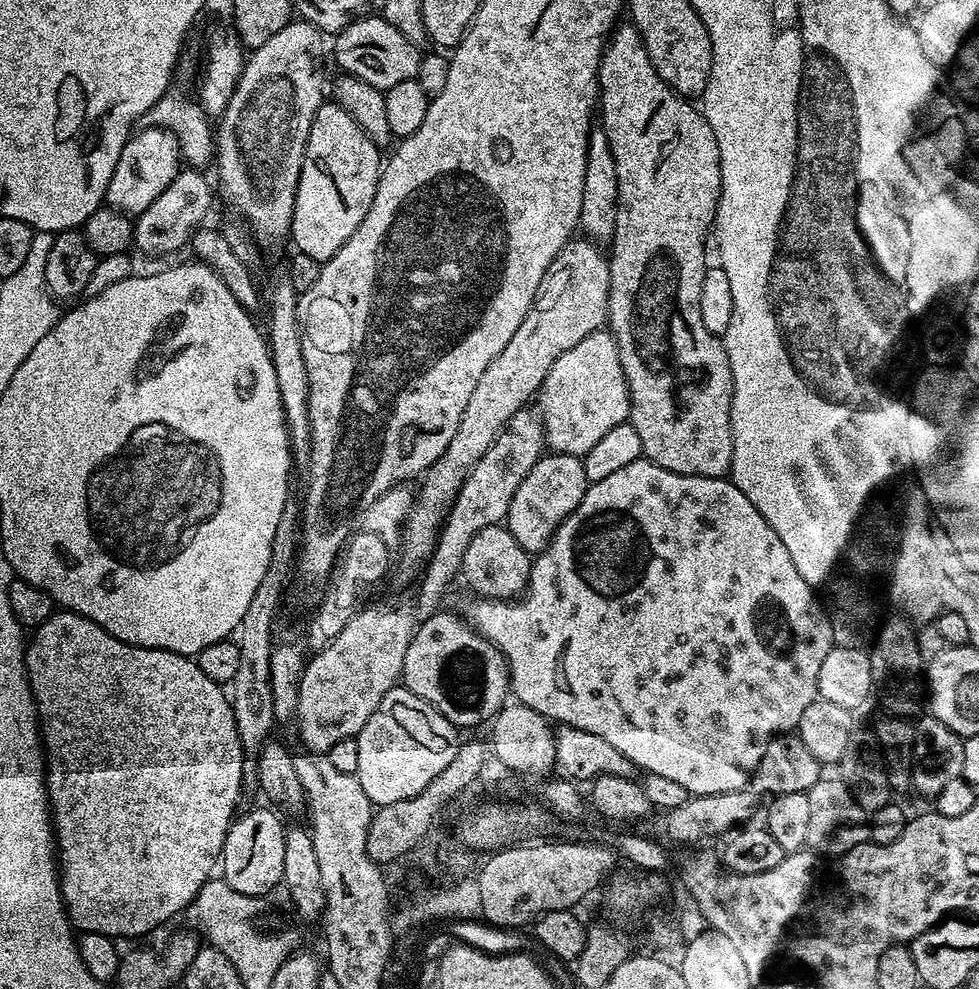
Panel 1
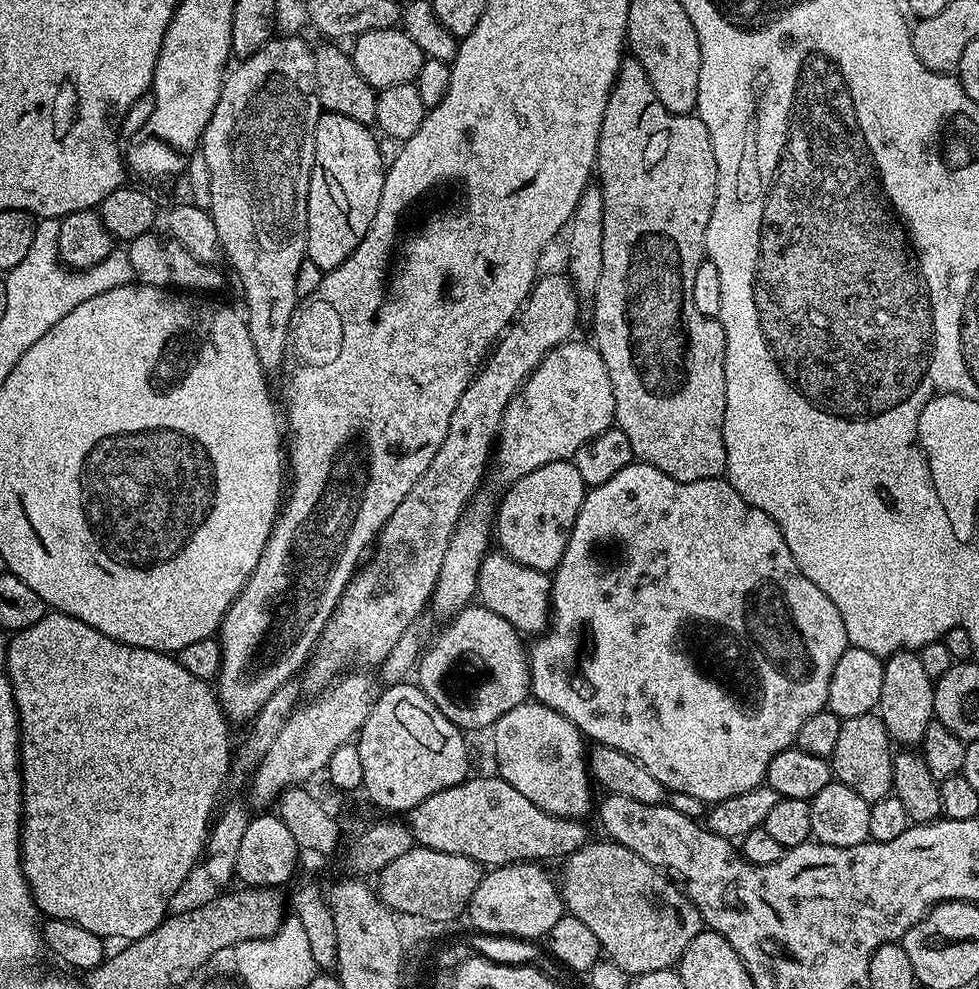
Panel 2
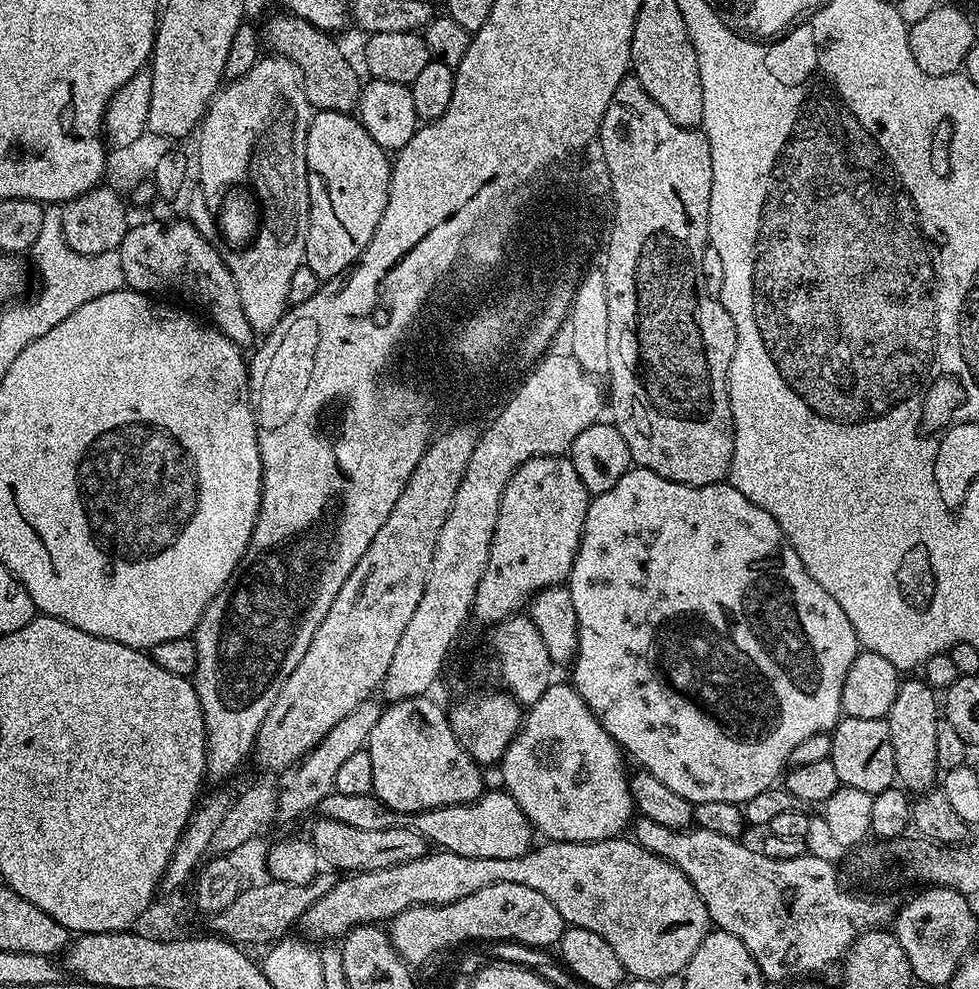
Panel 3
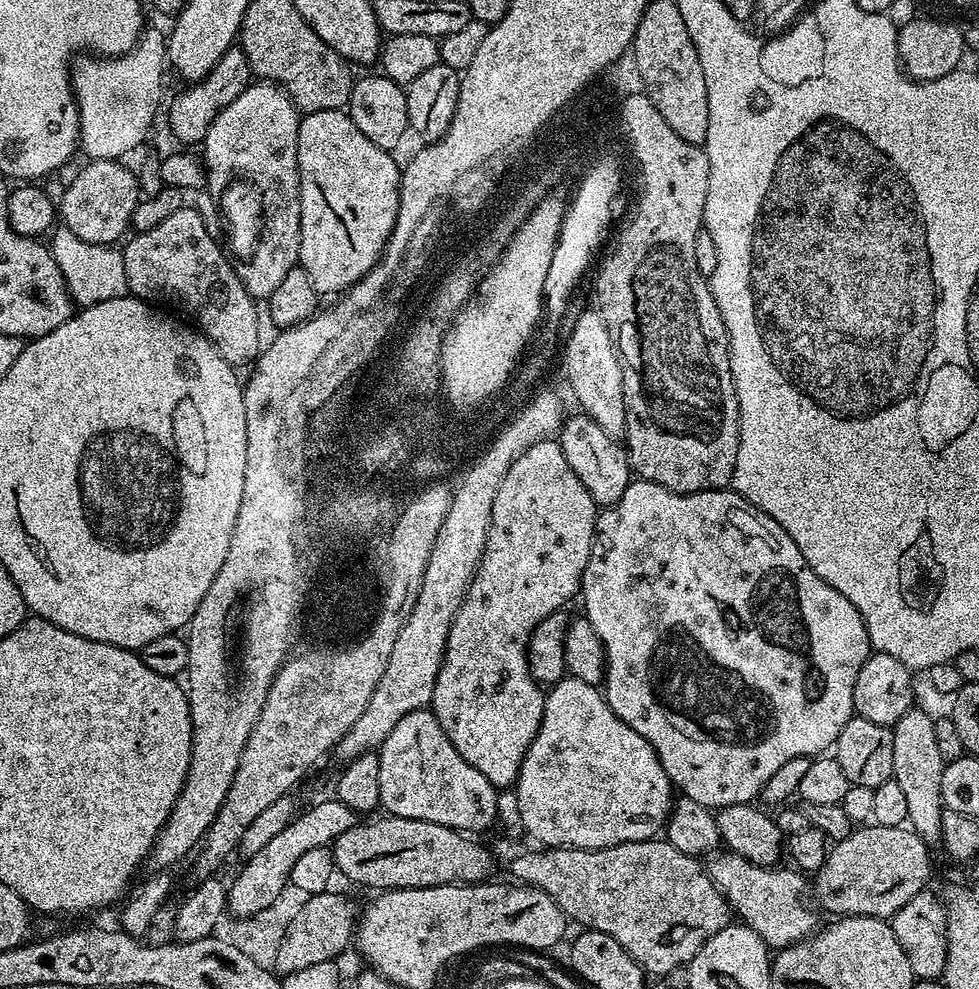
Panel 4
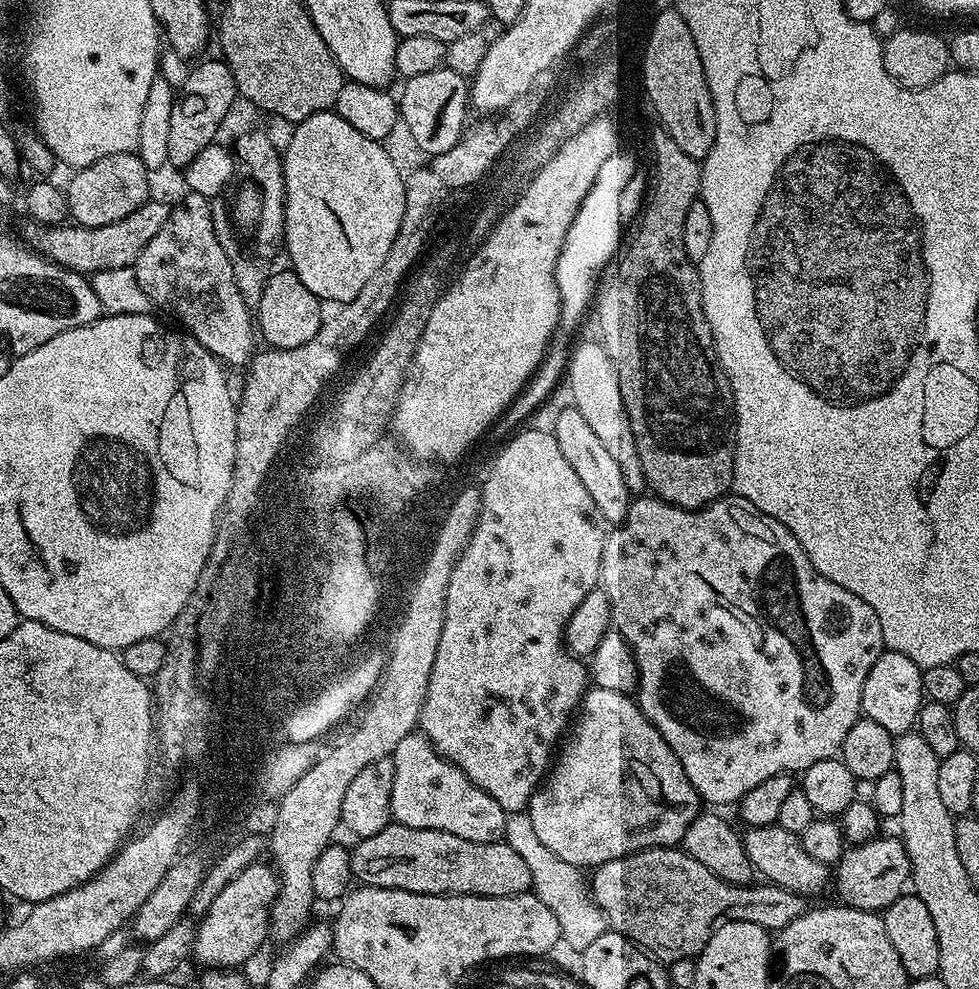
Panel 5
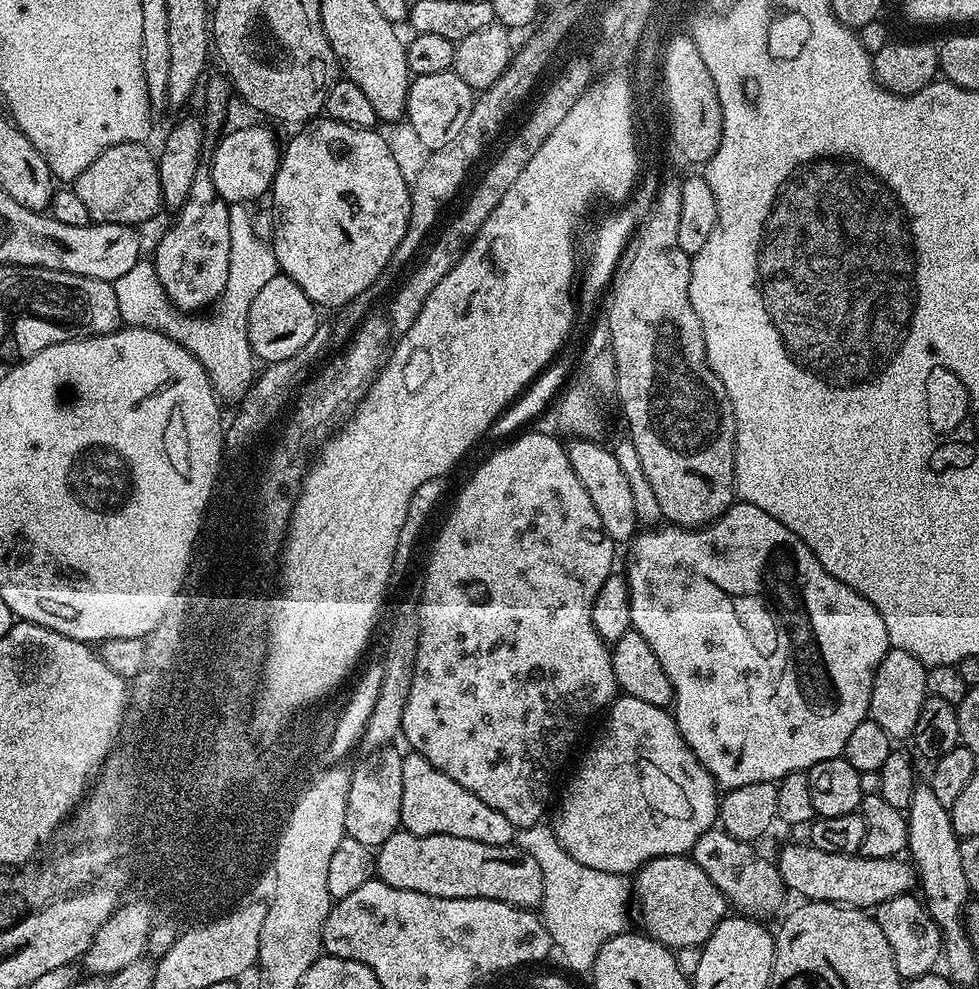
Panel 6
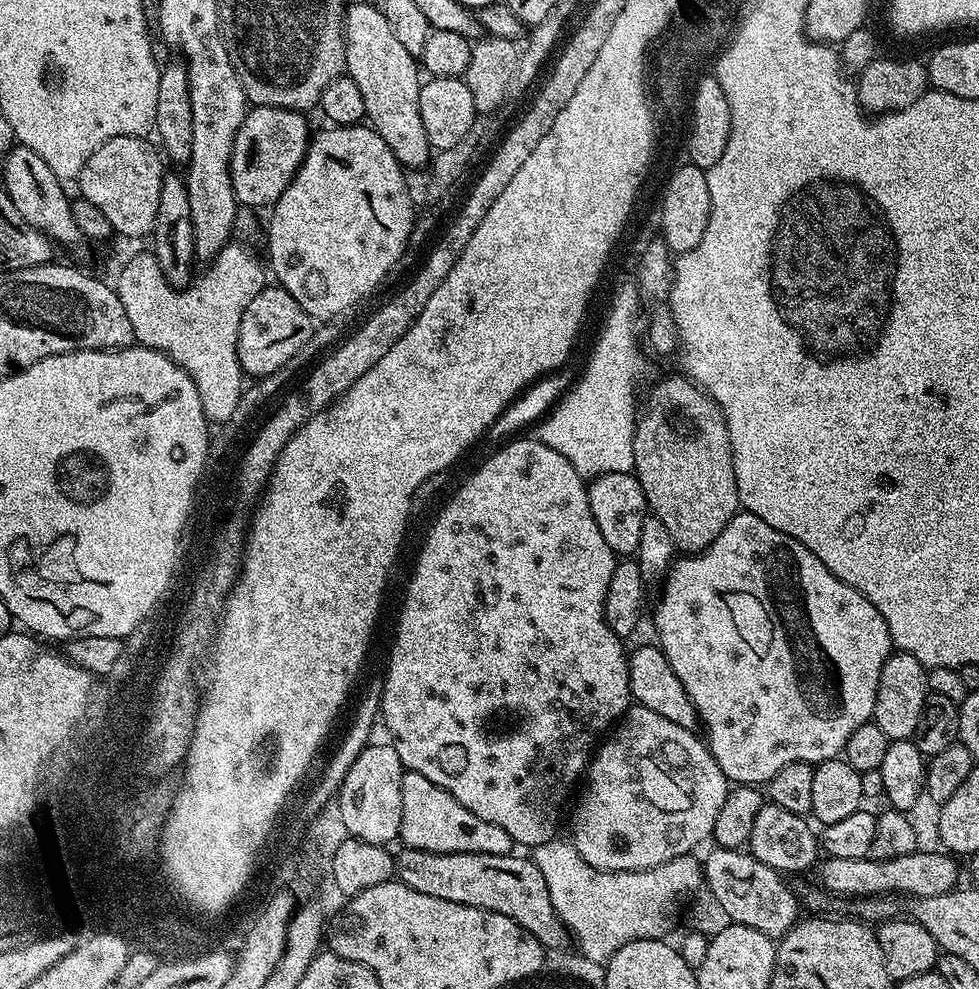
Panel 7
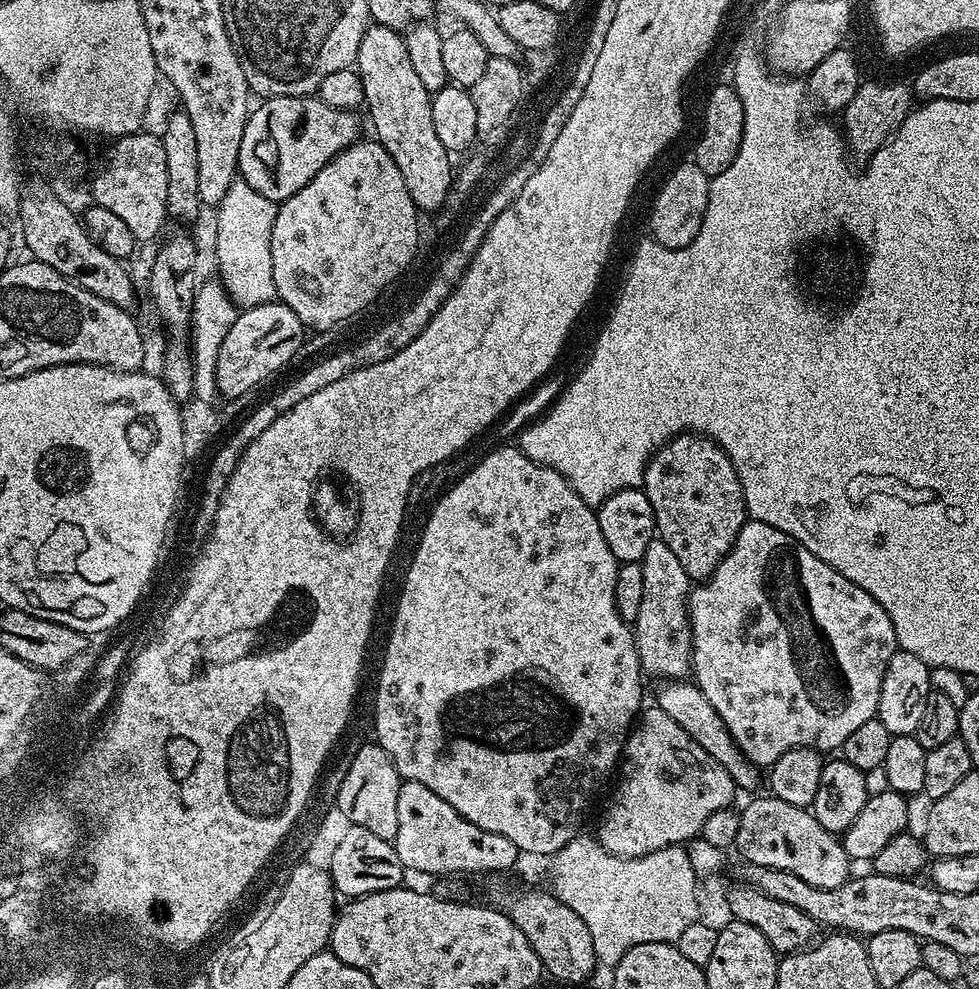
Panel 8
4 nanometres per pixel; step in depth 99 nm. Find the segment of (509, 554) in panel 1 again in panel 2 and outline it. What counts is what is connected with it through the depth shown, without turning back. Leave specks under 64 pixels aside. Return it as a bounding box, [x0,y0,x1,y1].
[476,550,552,634]

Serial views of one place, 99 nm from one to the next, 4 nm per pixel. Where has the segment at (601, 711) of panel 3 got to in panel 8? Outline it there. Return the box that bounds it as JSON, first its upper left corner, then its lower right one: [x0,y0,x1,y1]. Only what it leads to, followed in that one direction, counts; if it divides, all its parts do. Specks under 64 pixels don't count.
[688,518,898,766]

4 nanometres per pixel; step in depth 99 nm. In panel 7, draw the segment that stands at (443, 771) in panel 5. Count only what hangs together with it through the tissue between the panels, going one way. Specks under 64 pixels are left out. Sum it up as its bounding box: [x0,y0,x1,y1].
[399,771,514,855]

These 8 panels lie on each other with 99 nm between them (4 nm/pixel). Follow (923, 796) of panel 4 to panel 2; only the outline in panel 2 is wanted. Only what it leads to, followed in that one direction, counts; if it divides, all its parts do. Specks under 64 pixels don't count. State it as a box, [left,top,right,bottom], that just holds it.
[878,650,934,746]

